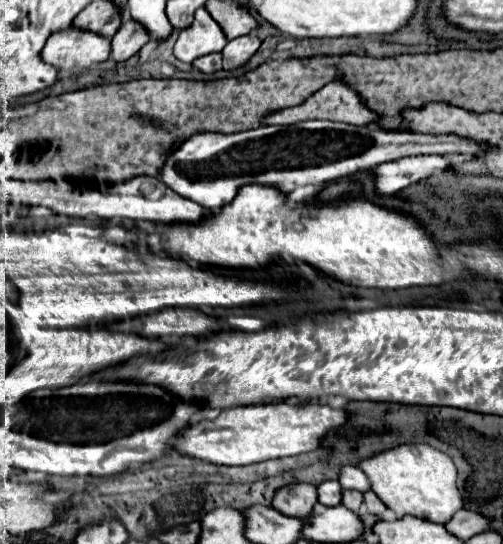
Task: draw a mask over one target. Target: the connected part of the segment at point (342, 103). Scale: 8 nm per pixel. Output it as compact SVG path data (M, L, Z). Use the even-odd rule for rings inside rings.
M344 82L326 84L320 92L310 96L304 104L272 112L264 118L264 124L296 124L302 120L332 120L348 124L372 124L378 120L374 112L350 90Z

